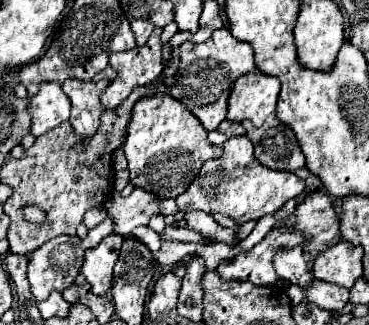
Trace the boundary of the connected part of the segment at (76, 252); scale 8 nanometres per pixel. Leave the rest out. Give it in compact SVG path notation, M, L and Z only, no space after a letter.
M105 217L95 229L89 231L87 239L79 239L77 235L75 237L69 237L69 235L59 235L59 237L53 237L49 239L43 247L39 247L37 251L33 251L29 255L29 269L27 269L27 279L31 283L31 293L35 295L37 301L45 301L49 297L49 293L53 289L57 291L63 291L67 289L69 285L75 283L75 277L79 275L81 271L81 265L83 265L83 255L89 247L97 247L99 241L107 235L113 233L113 219L111 217Z

